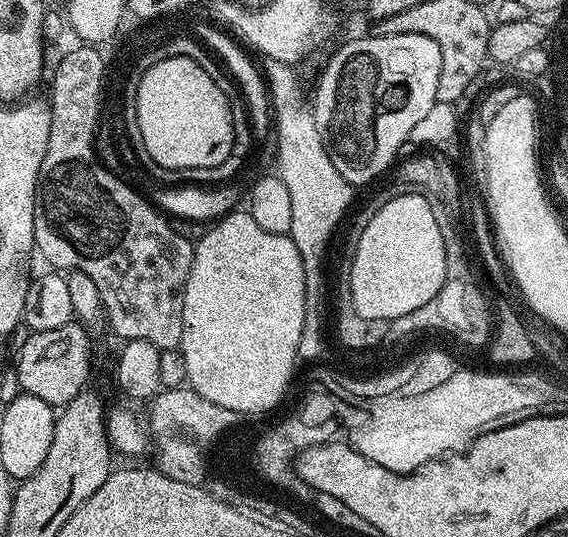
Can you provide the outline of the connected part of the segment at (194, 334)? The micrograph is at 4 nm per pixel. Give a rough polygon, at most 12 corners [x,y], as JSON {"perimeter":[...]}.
{"perimeter":[[248,210],[194,244],[186,382],[237,415],[283,397],[309,312],[288,234]]}

